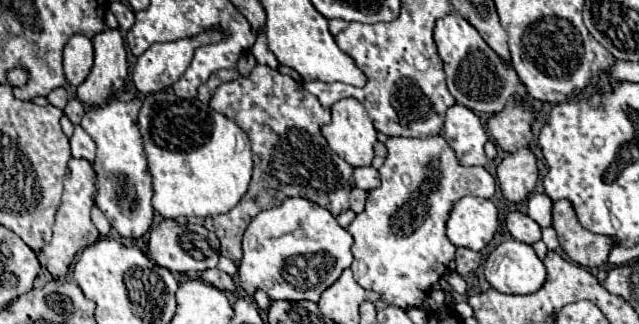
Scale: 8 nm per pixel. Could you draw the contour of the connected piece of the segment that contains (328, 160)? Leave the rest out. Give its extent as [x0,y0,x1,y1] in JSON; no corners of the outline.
[202,65,354,265]

